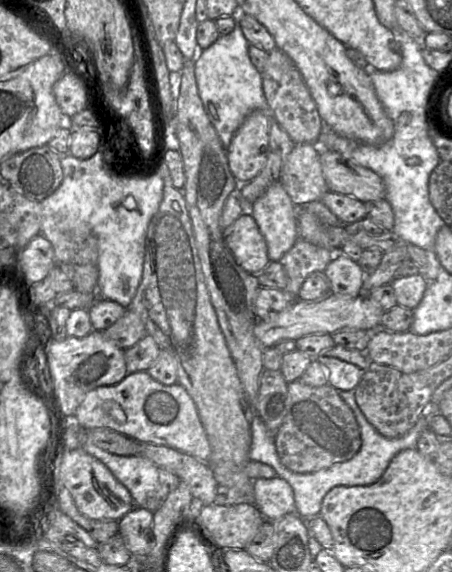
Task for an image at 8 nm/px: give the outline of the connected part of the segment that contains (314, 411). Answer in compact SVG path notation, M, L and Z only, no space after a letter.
M296 380L288 384L287 413L275 445L284 466L296 473L312 473L351 459L361 447L360 428L336 388L329 383L313 387Z

